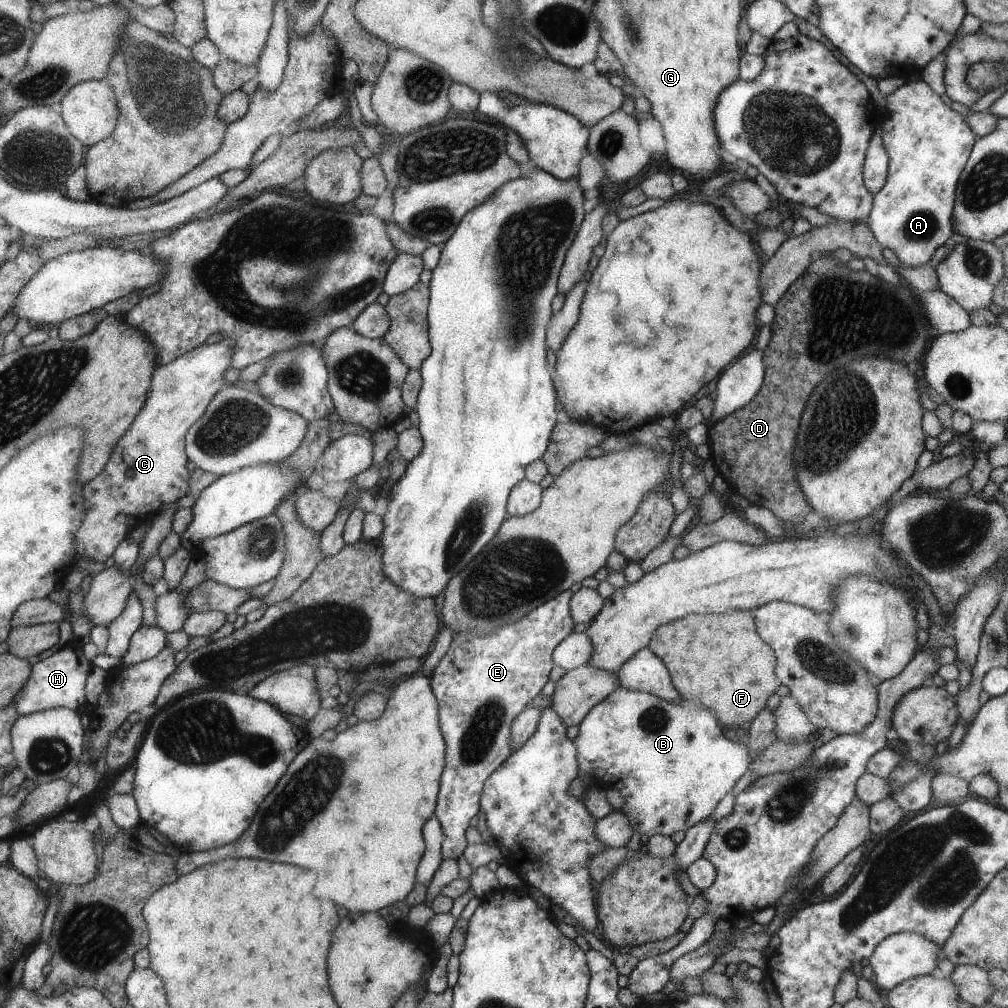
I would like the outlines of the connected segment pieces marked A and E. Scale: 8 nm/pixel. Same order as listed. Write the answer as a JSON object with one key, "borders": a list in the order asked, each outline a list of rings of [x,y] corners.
{"borders":[[[[921,79],[907,80],[884,98],[886,108],[877,129],[882,132],[882,144],[888,157],[888,172],[885,185],[873,194],[874,203],[864,220],[879,246],[893,251],[900,266],[919,267],[929,264],[937,249],[950,239],[958,180],[977,138],[971,132],[966,116],[943,104],[940,96],[932,92]]],[[[570,589],[548,599],[531,613],[515,623],[499,628],[491,635],[478,636],[460,633],[453,636],[449,649],[431,672],[430,688],[438,702],[439,722],[445,740],[445,759],[441,783],[439,784],[438,803],[435,804],[435,818],[440,823],[443,841],[440,845],[442,860],[457,858],[465,848],[465,828],[469,820],[479,812],[479,794],[489,777],[511,754],[509,726],[523,706],[543,688],[551,671],[551,652],[562,643],[571,632],[573,618],[570,616]]]]}

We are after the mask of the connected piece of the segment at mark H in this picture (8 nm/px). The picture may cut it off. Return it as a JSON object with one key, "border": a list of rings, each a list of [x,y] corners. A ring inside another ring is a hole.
{"border":[[[72,641],[45,660],[32,665],[29,681],[15,696],[14,706],[20,716],[31,715],[56,707],[66,707],[75,711],[85,708],[88,699],[86,683],[94,665],[84,646]]]}

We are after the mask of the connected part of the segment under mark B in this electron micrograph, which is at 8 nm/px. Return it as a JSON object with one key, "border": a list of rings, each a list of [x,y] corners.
{"border":[[[620,685],[603,700],[599,701],[587,712],[586,717],[577,724],[579,732],[574,739],[574,748],[578,749],[578,768],[579,773],[583,778],[589,778],[593,787],[607,791],[608,789],[616,791],[622,799],[621,807],[618,809],[623,816],[626,817],[627,823],[630,828],[639,835],[666,835],[670,836],[674,832],[686,832],[691,829],[696,823],[705,819],[717,806],[717,803],[725,796],[727,792],[735,785],[740,776],[749,768],[749,756],[746,746],[741,744],[733,744],[729,742],[723,734],[721,728],[717,726],[717,718],[711,714],[705,706],[697,704],[697,702],[689,702],[689,700],[680,701],[665,701],[661,698],[654,696],[651,693],[643,693],[640,691],[631,691],[630,689],[622,688]]]}

